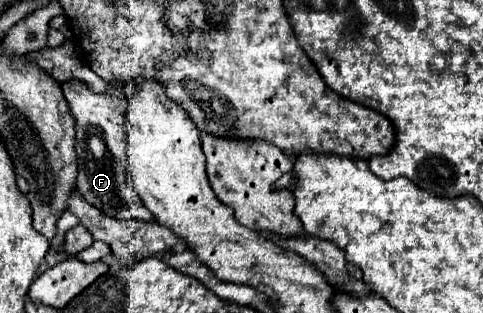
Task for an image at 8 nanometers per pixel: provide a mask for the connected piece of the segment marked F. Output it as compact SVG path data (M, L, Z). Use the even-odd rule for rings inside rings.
M63 82L63 94L69 102L71 114L77 120L77 156L79 156L79 176L77 176L77 192L91 206L101 210L111 218L123 220L153 220L151 212L139 200L133 184L127 180L127 132L125 132L125 114L127 114L127 98L123 94L121 84L111 84L109 94L95 94L83 82ZM89 136L97 136L105 142L105 156L95 158L95 154L87 148Z

